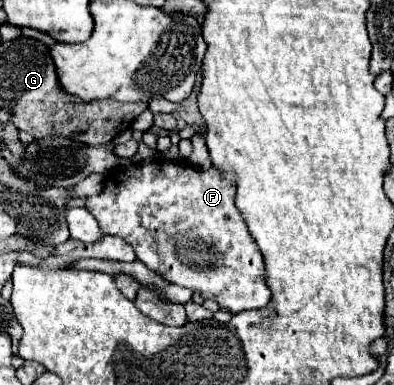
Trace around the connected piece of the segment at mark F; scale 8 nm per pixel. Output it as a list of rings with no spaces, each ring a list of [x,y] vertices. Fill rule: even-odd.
[[[159,160],[141,166],[133,164],[125,172],[109,174],[103,192],[87,198],[87,210],[97,218],[105,234],[127,240],[133,246],[137,260],[165,280],[219,302],[221,308],[227,308],[231,314],[267,306],[271,290],[265,282],[265,262],[235,206],[235,174],[219,174],[215,168],[197,170],[187,162],[171,164]]]

